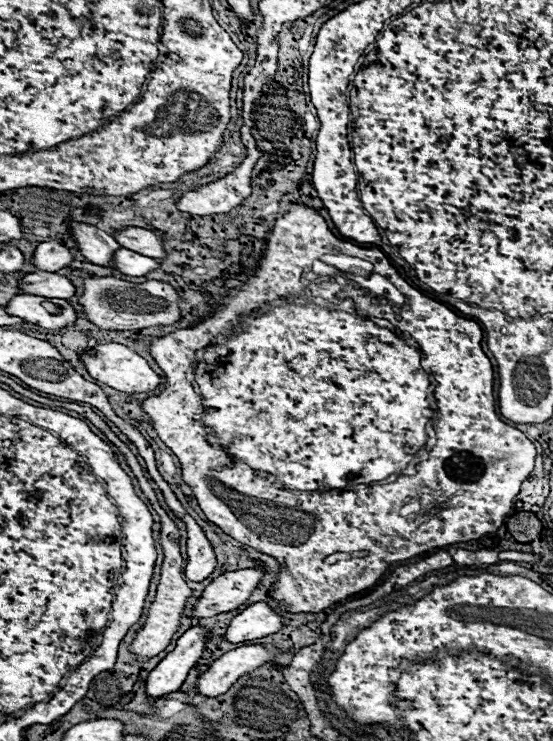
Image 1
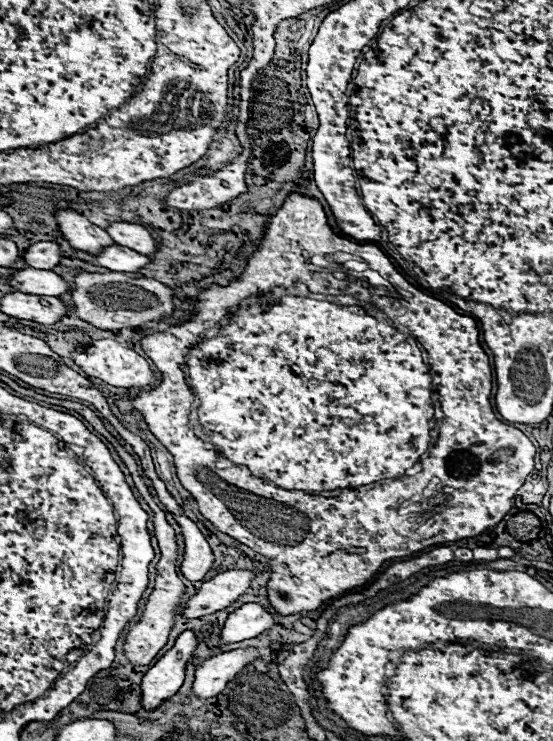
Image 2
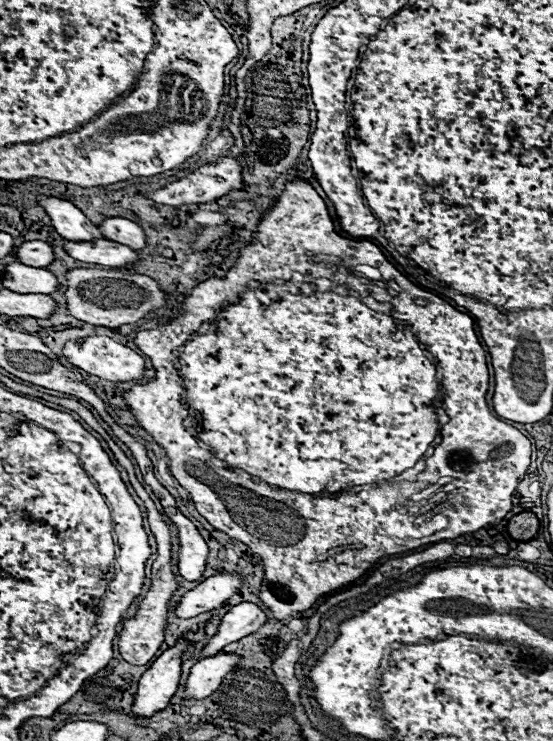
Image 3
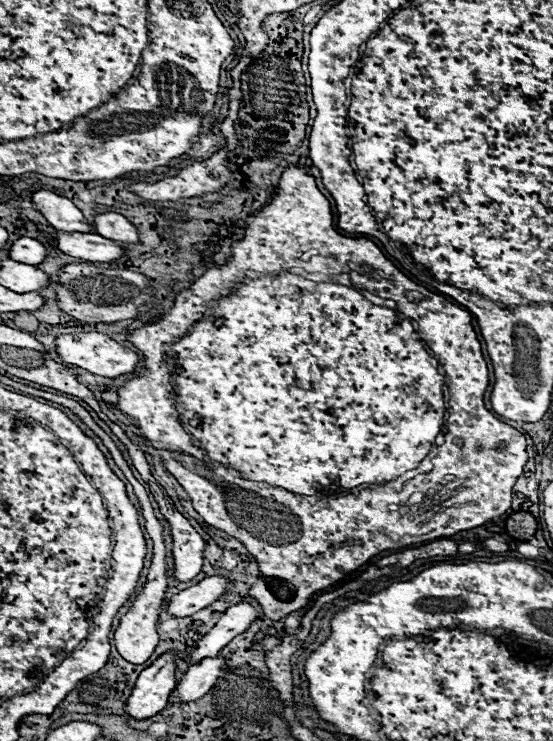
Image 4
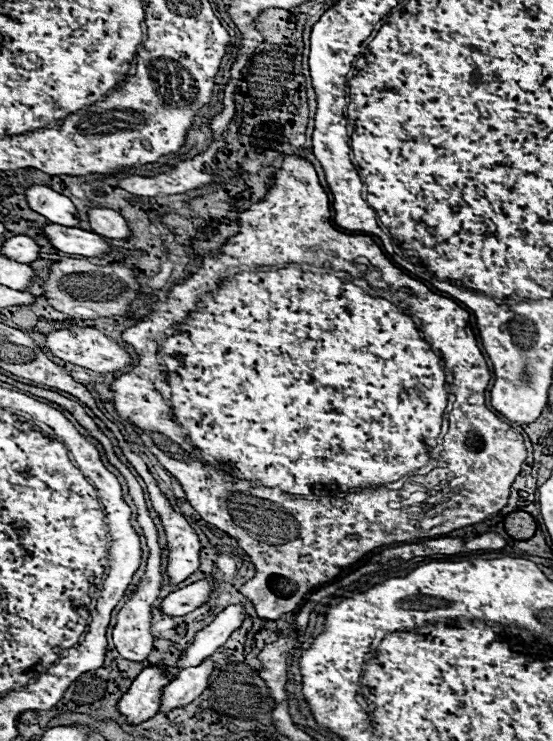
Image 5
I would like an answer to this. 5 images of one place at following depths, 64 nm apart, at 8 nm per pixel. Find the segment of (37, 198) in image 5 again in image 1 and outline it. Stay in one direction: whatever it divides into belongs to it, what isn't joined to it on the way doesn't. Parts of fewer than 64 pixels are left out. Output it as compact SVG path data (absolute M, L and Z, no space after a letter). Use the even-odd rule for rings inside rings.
M74 220L68 222L68 232L88 262L110 268L108 264L112 260L112 252L116 252L120 248L120 244L110 234L106 234L90 224L74 222Z

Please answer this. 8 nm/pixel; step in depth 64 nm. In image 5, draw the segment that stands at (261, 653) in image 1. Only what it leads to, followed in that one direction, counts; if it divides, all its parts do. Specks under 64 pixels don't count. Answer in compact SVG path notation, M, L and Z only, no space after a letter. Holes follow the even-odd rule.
M204 660L198 666L180 670L178 676L166 688L162 688L160 712L170 712L174 708L190 704L208 686L210 674L212 674L212 660Z

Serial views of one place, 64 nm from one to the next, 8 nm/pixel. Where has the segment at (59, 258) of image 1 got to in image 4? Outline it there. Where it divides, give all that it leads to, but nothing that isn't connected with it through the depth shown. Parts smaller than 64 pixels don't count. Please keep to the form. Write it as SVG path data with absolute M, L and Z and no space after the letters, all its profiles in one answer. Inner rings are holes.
M26 236L14 240L10 244L8 252L10 252L12 260L22 262L22 264L32 264L32 266L44 262L44 256L46 256L46 248L38 240L26 238Z

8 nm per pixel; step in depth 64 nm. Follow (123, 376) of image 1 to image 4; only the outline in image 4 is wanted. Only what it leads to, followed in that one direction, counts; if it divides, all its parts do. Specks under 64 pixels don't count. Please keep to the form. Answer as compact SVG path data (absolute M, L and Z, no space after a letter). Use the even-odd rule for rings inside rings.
M78 332L78 334L62 334L56 338L56 352L58 356L74 366L80 366L92 374L116 378L120 374L130 374L138 366L138 354L134 354L130 348L118 344L116 340L108 338L100 332Z

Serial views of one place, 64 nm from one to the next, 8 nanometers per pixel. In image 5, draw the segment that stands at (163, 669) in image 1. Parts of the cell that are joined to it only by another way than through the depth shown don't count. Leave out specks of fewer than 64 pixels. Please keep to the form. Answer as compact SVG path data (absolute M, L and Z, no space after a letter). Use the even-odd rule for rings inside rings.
M160 666L144 668L134 678L132 686L122 696L122 700L118 700L118 712L124 716L128 724L142 724L158 712L160 694L168 682L170 678L164 676L164 670Z

